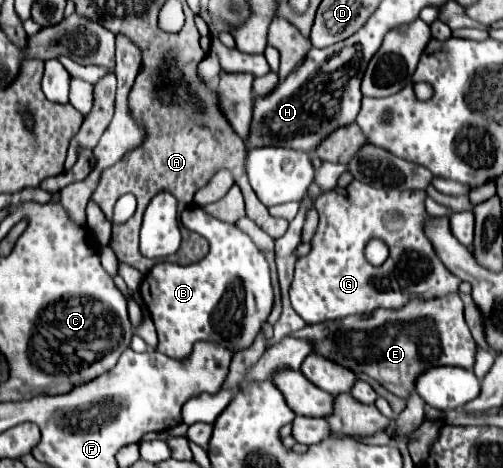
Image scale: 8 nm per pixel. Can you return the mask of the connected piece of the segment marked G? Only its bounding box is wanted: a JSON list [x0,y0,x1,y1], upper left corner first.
[291,180,461,324]

